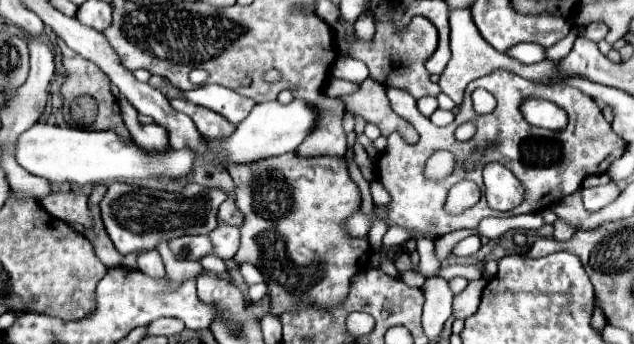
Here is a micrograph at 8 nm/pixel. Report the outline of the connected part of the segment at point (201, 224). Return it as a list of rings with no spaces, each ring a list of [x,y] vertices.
[[[112,183],[104,199],[100,201],[102,223],[110,235],[118,253],[142,253],[154,249],[162,239],[174,239],[182,235],[208,235],[216,227],[216,211],[226,199],[222,191],[210,191],[188,183],[182,193],[166,193],[154,189],[142,189],[128,183]]]

